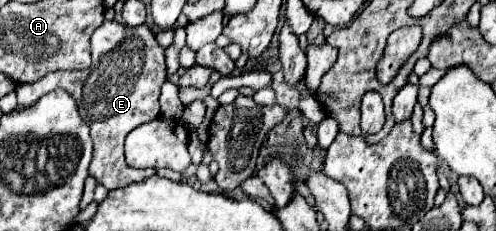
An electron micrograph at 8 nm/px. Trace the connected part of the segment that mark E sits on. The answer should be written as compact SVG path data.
M104 21L92 35L92 65L90 65L90 69L54 71L54 73L38 79L34 83L18 85L16 95L18 95L18 105L28 107L28 105L34 105L42 95L54 91L56 87L66 89L76 99L78 109L80 109L80 117L90 127L90 135L94 141L94 153L92 153L92 163L88 167L88 175L94 177L98 183L106 185L106 189L118 189L118 187L126 187L130 183L142 181L142 179L156 174L156 170L153 168L134 169L134 167L126 165L126 161L124 161L124 139L134 127L158 117L158 113L160 113L158 97L160 97L160 87L164 85L164 81L166 81L164 49L156 43L154 33L148 29L148 25L126 27L126 25L118 25L116 21Z

